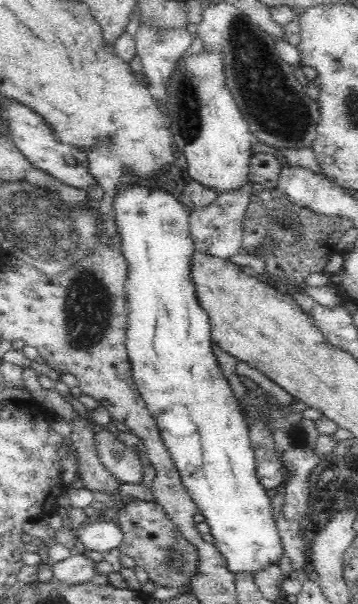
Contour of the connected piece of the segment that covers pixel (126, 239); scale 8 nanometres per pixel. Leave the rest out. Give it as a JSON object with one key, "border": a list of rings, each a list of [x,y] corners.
{"border":[[[123,175],[116,186],[112,206],[114,210],[114,220],[117,225],[117,234],[120,236],[120,251],[126,259],[126,302],[128,306],[128,321],[126,328],[125,348],[128,351],[128,357],[131,363],[132,377],[137,385],[138,391],[147,404],[147,410],[150,410],[150,415],[158,424],[159,433],[166,445],[166,448],[171,454],[175,467],[181,476],[182,483],[188,491],[188,495],[192,498],[200,514],[204,515],[205,521],[210,527],[211,534],[214,537],[215,548],[219,550],[219,554],[225,558],[225,566],[230,573],[237,574],[238,572],[250,572],[256,574],[260,568],[264,568],[270,562],[279,562],[280,554],[283,552],[283,546],[280,544],[280,534],[276,522],[272,519],[272,507],[270,498],[268,498],[264,487],[258,482],[256,477],[256,465],[254,465],[254,453],[250,447],[249,431],[244,421],[241,406],[237,398],[233,394],[232,388],[229,386],[228,380],[221,372],[221,368],[216,361],[212,350],[211,342],[211,326],[209,323],[208,313],[199,305],[197,294],[195,294],[195,285],[191,280],[191,258],[195,253],[193,238],[189,227],[190,211],[186,210],[180,198],[175,197],[172,193],[162,188],[147,188],[135,182],[129,182],[129,178]]]}

